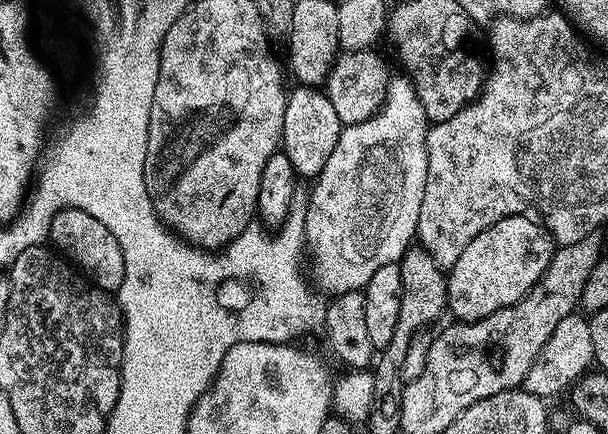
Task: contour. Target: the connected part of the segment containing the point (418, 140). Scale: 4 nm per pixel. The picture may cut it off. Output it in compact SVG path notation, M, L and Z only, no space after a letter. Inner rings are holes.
M391 77L382 107L360 124L343 126L340 140L336 140L336 148L332 148L332 156L328 156L314 184L311 210L304 214L305 241L314 242L315 252L326 257L322 282L333 292L365 287L378 268L397 263L415 241L420 206L424 204L426 181L430 178L430 147L426 145L428 115L421 93L411 82Z

